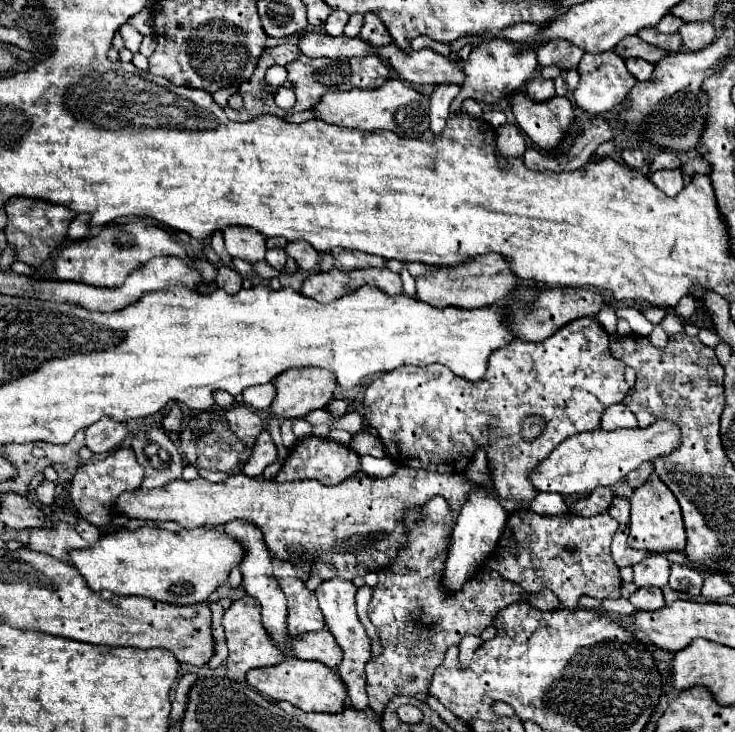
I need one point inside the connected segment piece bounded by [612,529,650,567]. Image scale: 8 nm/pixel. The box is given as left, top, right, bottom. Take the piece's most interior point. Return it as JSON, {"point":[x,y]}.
{"point":[623,556]}

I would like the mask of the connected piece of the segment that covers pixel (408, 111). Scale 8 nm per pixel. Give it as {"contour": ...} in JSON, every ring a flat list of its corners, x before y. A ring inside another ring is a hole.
{"contour":[[390,79,374,91,352,89,346,93,328,93,314,107,314,111,326,123,336,123,340,127,362,129,362,131,386,129,386,131,392,131,400,137,412,139,412,137,422,135,426,129,430,129,428,127,428,107,430,107,430,99,424,93,414,89,404,79]]}

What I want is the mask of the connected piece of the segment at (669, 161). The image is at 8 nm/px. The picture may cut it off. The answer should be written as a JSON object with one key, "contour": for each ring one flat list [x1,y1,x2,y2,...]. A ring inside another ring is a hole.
{"contour":[[662,153,654,159,654,163,650,165,650,171,648,171,648,177,654,173,654,171,660,171,660,169,672,169,672,165,678,165,678,161,672,159,670,153]]}

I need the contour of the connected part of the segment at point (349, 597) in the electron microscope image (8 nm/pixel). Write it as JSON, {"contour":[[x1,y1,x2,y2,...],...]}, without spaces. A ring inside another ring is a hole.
{"contour":[[332,577,328,581,324,581,318,589,316,589,316,597,320,603,320,609,324,613,326,625,330,629,330,633,334,635,334,639,338,641,338,645,344,651,344,659,338,667,338,673,342,677,342,681,348,687,348,697,352,701,354,709,366,709,368,707,368,695,366,695,366,673,364,673,364,665,370,659,370,639,362,627,362,623,358,621,356,615,356,605,354,605,354,595,356,595,356,585,352,581,340,579,340,577]]}

